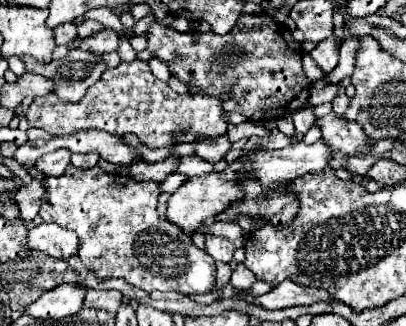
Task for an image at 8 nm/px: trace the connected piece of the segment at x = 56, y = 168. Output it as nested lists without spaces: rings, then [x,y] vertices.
[[[53,151],[49,155],[43,155],[41,159],[37,159],[35,167],[45,175],[45,177],[57,177],[61,175],[67,165],[71,163],[71,153],[69,151]]]

